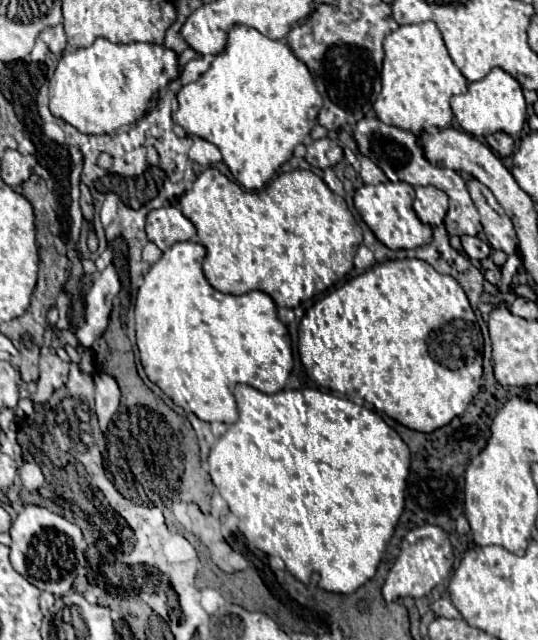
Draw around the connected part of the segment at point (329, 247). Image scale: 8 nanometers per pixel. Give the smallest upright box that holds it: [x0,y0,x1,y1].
[181,169,363,309]

